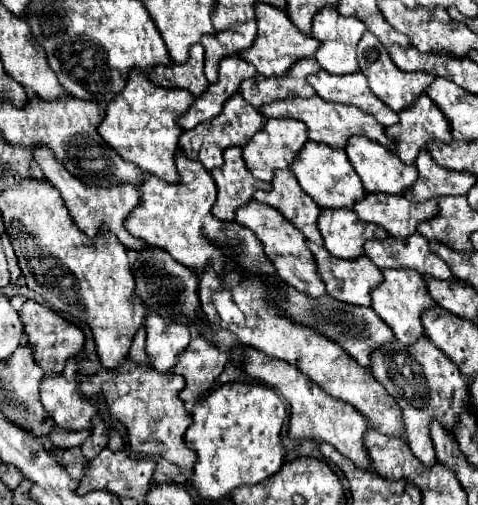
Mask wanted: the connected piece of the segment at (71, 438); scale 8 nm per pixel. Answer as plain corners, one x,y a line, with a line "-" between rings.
53,426
51,434
49,434
49,440
57,446
57,448
73,448
73,446
79,446
91,432
89,430
81,430
81,432
69,432
69,430
63,430
59,426

